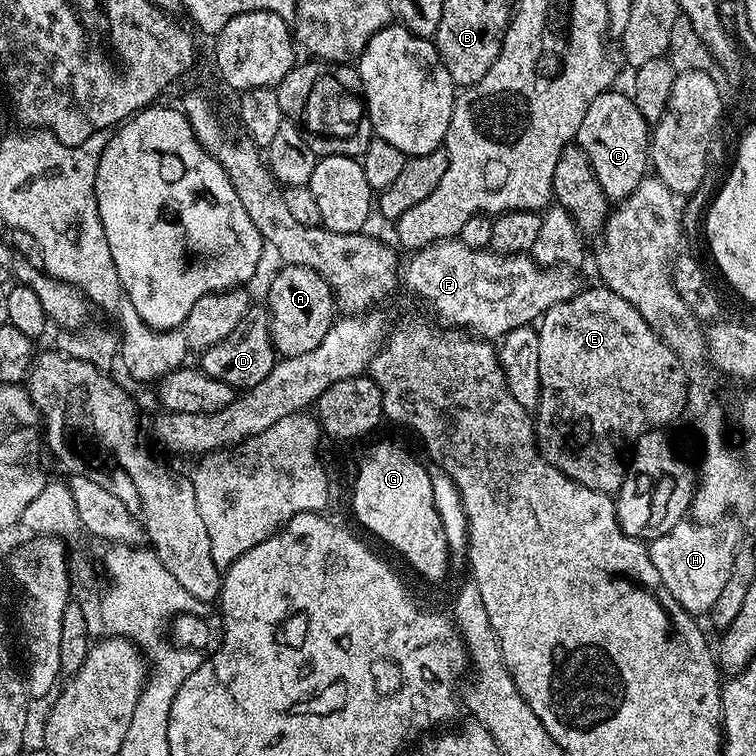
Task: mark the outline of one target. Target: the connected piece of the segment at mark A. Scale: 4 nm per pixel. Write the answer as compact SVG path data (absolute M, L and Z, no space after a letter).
M284 264L276 272L276 277L268 284L268 329L272 347L281 357L310 354L330 330L337 319L336 300L332 297L330 286L314 270L306 266Z

